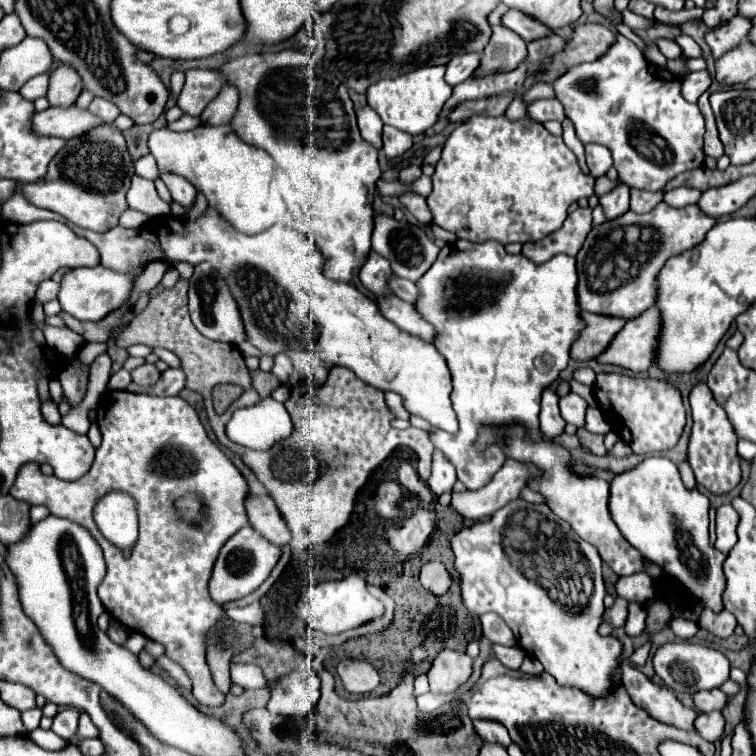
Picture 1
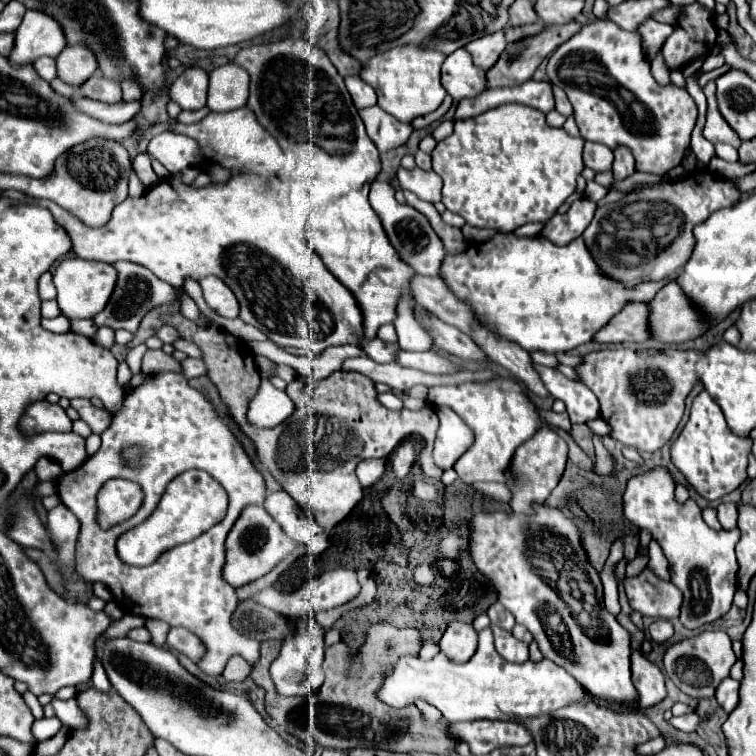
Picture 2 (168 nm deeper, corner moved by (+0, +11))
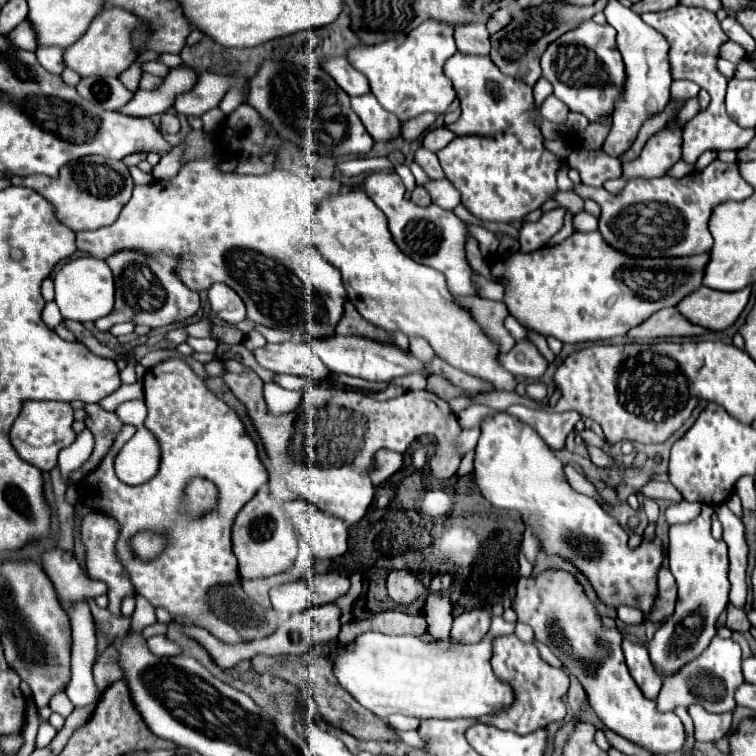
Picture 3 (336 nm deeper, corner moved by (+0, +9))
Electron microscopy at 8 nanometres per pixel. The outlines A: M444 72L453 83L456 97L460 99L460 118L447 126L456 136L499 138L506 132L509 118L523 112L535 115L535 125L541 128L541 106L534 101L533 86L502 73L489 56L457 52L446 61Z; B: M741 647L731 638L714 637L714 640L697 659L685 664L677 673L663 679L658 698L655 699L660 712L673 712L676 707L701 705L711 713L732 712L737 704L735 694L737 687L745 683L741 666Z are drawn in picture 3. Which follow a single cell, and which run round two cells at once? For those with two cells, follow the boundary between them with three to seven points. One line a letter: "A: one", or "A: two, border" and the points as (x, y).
A: one
B: one

